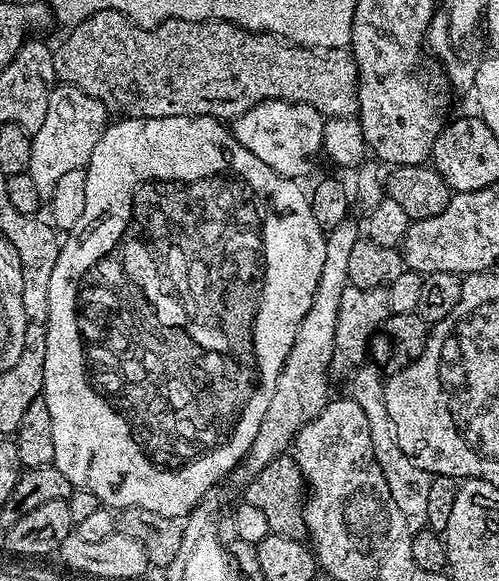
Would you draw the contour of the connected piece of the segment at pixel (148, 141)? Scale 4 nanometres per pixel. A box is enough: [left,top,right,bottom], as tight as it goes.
[43,117,326,519]

